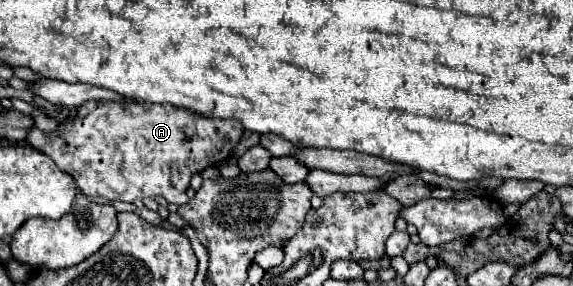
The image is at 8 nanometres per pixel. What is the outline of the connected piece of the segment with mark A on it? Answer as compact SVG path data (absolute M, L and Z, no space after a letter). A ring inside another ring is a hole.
M87 101L85 105L81 105L79 107L79 113L77 113L77 117L75 117L75 121L69 121L69 123L65 123L65 125L59 125L53 133L43 133L43 131L39 131L37 127L33 127L31 131L29 131L29 145L31 147L35 147L37 151L43 151L43 153L47 153L57 165L59 165L59 169L63 169L63 171L67 171L67 173L71 173L73 177L75 177L75 183L77 183L77 187L81 189L81 193L85 193L87 197L91 197L91 199L103 199L103 201L107 201L107 203L111 203L111 201L125 201L125 203L133 203L133 201L137 201L137 199L145 199L145 197L165 197L169 203L173 203L173 205L185 205L187 201L189 201L189 197L185 195L185 191L189 189L189 181L191 181L191 177L193 177L193 173L201 173L203 169L207 169L207 167L211 167L211 165L219 165L221 161L225 161L227 157L231 157L231 153L233 153L233 149L235 149L235 145L239 143L239 139L241 139L241 135L243 135L243 125L239 123L239 121L235 121L235 119L219 119L219 121L215 121L215 119L207 119L207 117L199 117L197 113L191 113L189 109L179 109L179 107L175 107L175 105L155 105L155 103L139 103L139 101Z

